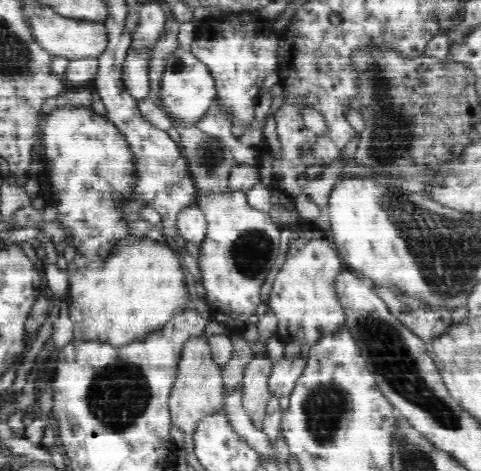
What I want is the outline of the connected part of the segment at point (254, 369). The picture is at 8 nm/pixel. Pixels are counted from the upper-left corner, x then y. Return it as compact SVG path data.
M255 355L247 362L241 382L244 410L252 419L254 426L259 429L266 414L266 405L272 397L268 389L272 364L273 360L268 355Z

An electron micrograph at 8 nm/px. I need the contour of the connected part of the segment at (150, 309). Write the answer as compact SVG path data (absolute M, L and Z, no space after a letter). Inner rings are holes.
M139 238L128 244L116 246L105 260L92 261L88 257L75 256L67 264L69 278L68 310L73 325L74 339L100 341L121 347L134 340L146 338L150 330L162 330L187 301L184 268L180 265L176 249L160 238Z

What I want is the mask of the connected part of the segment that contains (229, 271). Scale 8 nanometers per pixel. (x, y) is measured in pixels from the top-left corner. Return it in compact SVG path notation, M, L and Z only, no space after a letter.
M198 190L196 204L202 209L207 220L207 233L204 242L199 246L197 262L203 276L202 284L207 292L205 300L210 307L210 318L224 324L227 330L244 328L247 320L256 313L257 306L262 302L260 288L280 256L282 225L274 223L268 213L252 208L246 193L242 191L203 193Z

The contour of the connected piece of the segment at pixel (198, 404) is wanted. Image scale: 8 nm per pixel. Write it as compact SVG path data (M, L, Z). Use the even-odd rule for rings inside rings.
M207 337L190 338L182 349L177 376L168 400L172 424L184 434L194 434L206 416L218 414L225 408L225 396L221 366L212 358Z

